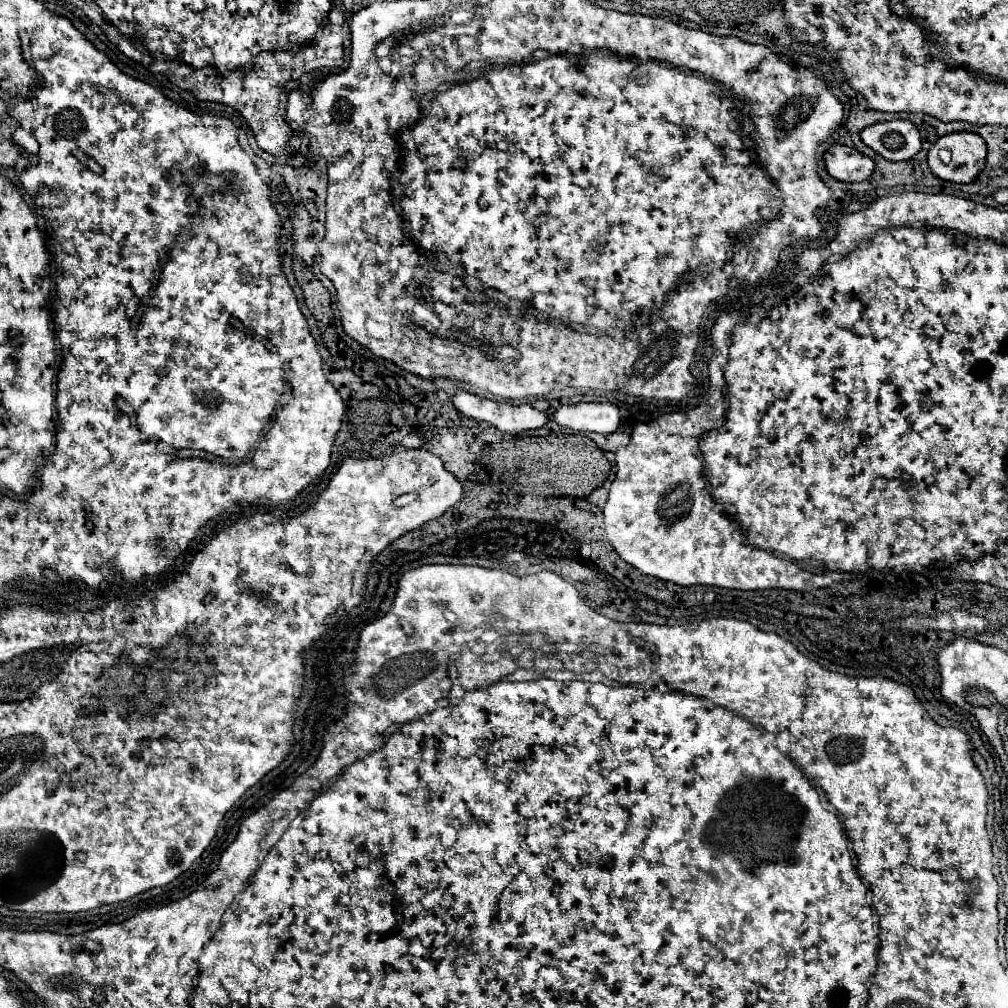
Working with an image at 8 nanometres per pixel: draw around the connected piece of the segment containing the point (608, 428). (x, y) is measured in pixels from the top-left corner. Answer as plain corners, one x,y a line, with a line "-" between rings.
578,403
562,405
554,413
554,421
574,431
590,433
614,433
620,425
620,413
614,403

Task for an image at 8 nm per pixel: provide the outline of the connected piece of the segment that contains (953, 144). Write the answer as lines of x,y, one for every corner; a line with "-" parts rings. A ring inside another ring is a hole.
976,133
940,137
928,151
932,173
944,181
972,183
986,167
986,143

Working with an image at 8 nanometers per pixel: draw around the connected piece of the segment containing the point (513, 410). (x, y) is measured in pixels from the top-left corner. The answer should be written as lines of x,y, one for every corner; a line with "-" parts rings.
458,389
452,395
452,403
466,417
476,419
476,421
486,421
494,425
496,429
512,433
512,435
520,431
528,431
528,429
540,429
548,421
548,415
534,409
532,405
500,403
500,401
478,397
462,389

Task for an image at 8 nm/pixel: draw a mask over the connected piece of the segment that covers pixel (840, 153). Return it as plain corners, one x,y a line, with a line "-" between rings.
830,145
828,151
824,153
824,163
828,175
832,175
838,181
850,183
866,181
874,171
874,161
870,157
846,145

